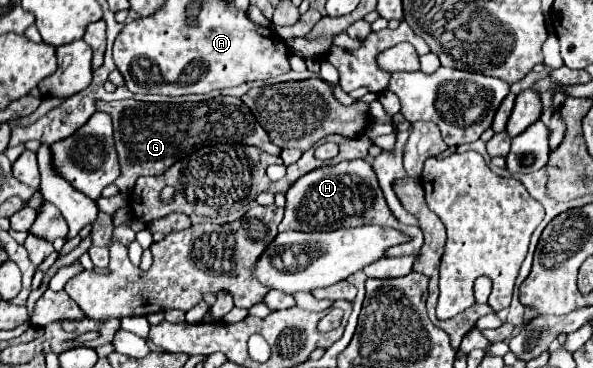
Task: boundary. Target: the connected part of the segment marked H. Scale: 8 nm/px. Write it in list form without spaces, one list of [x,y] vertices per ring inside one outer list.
[[[353,159],[353,161],[341,161],[335,165],[323,165],[313,169],[313,173],[305,173],[305,177],[297,179],[289,191],[287,191],[287,203],[285,203],[285,217],[279,223],[279,231],[335,231],[339,227],[357,227],[357,225],[383,225],[383,227],[395,227],[399,231],[405,231],[413,237],[413,241],[405,245],[397,245],[389,249],[389,257],[395,255],[409,255],[419,253],[423,239],[419,227],[403,225],[395,219],[391,209],[387,207],[387,201],[383,197],[383,191],[379,187],[377,175],[369,161],[365,159]]]

